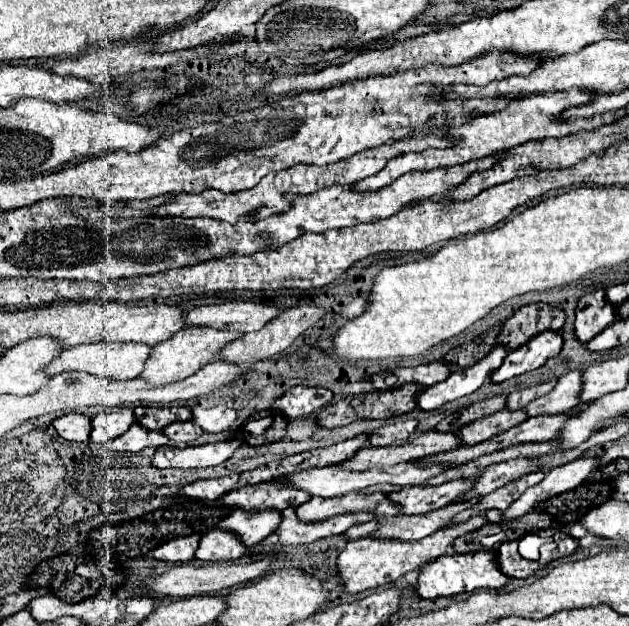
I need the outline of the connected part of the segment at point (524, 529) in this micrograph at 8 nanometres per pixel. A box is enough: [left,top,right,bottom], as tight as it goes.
[510,510,552,538]

